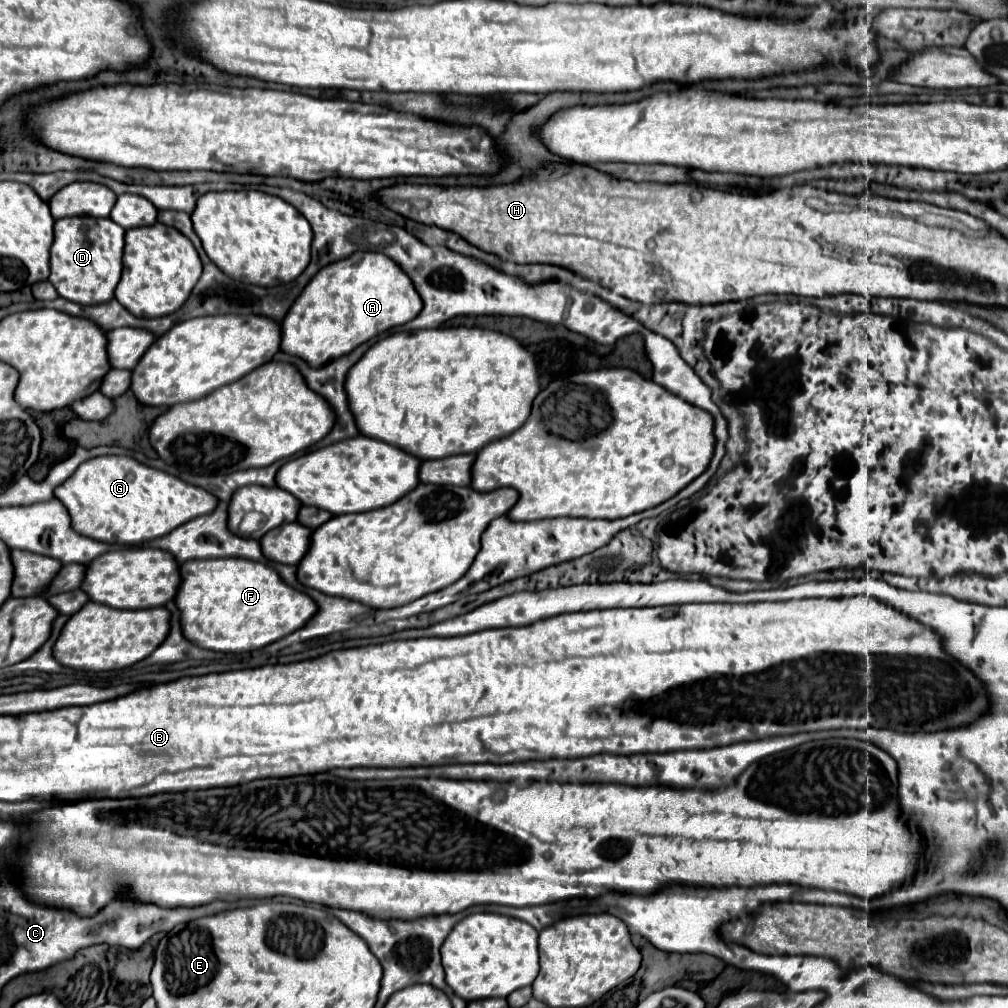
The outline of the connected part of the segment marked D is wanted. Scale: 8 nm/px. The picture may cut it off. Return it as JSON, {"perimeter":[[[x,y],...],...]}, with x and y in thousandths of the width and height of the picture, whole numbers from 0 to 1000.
{"perimeter":[[[72,214],[55,220],[55,240],[51,244],[51,274],[49,280],[55,284],[59,294],[84,302],[102,302],[112,296],[114,284],[120,276],[120,254],[122,254],[124,228],[110,216]]]}

